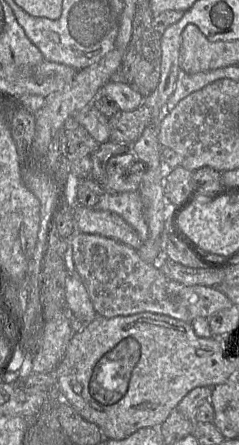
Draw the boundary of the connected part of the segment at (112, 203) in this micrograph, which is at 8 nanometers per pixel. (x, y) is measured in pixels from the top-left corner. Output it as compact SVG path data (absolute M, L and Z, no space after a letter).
M106 191L94 208L119 215L135 229L142 242L148 239L149 230L144 217L143 202L139 191L123 193Z

